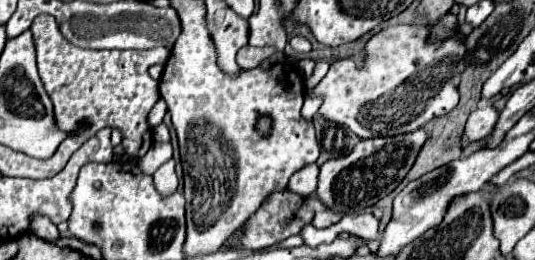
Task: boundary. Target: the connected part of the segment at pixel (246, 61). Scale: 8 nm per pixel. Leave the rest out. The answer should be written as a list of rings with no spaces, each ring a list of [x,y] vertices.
[[[246,46],[246,48],[240,48],[238,54],[236,54],[236,62],[244,68],[244,70],[250,70],[250,68],[256,68],[264,58],[268,58],[274,50],[272,48],[252,48],[252,46]]]

